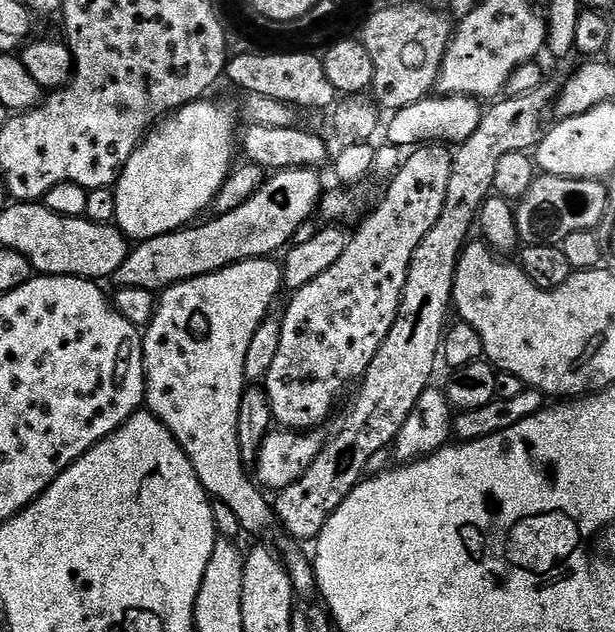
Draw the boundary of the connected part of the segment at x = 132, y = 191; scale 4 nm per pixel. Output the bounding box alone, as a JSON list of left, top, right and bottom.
[115,97,239,241]

